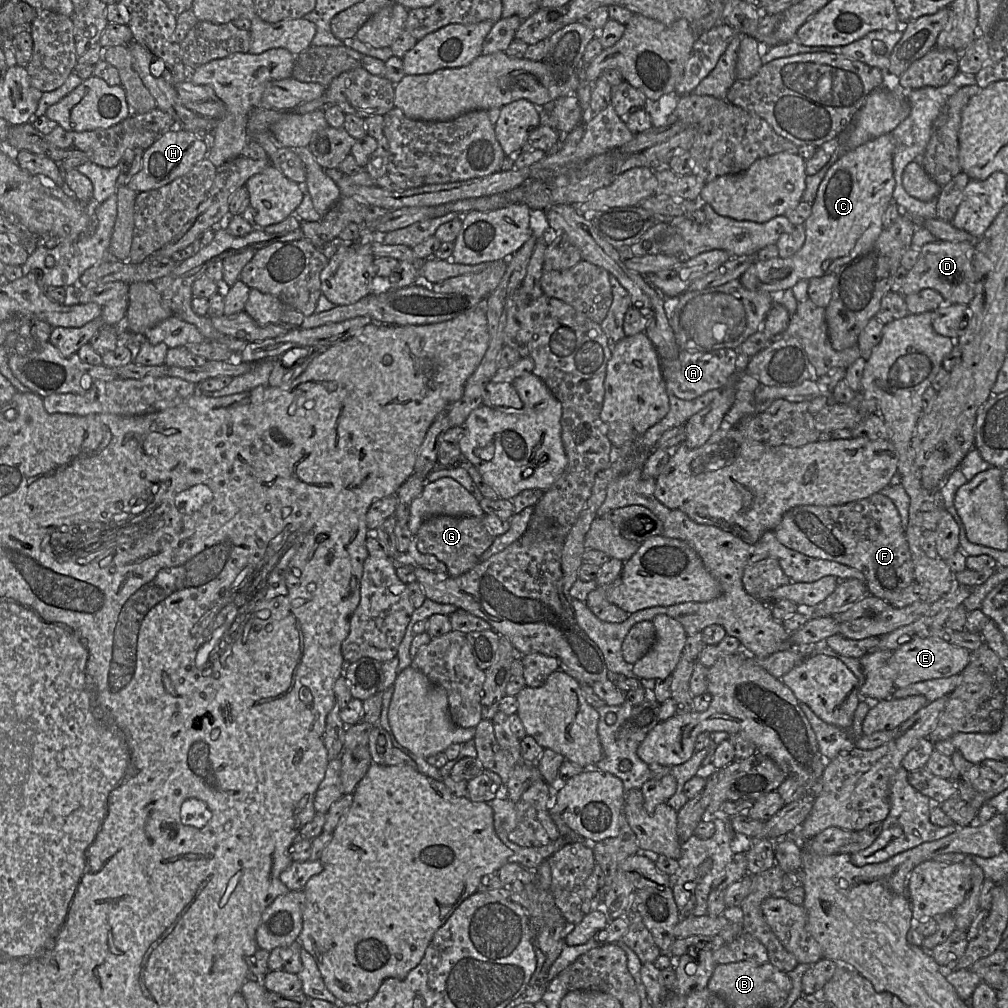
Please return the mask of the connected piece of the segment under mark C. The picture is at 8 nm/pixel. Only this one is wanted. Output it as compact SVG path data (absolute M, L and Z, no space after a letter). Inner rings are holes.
M890 133L879 136L854 150L843 153L824 176L812 212L804 223L806 238L802 248L790 258L776 257L758 260L739 278L751 291L783 292L803 279L810 280L825 274L837 273L838 269L873 246L883 231L883 215L893 200L895 178L893 172L894 144Z

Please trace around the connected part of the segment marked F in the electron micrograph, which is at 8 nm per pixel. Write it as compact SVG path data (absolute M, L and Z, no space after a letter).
M880 493L843 505L794 507L784 514L773 531L787 548L858 569L865 576L867 593L884 601L890 602L915 581L912 557L898 510Z

